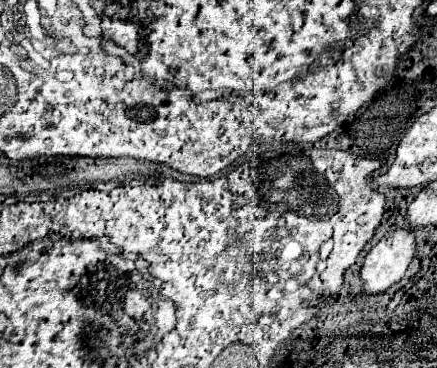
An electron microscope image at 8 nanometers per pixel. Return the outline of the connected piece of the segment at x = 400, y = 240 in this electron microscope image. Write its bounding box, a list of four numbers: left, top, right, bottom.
[360,229,414,295]

